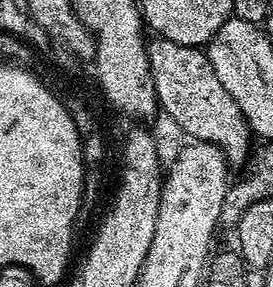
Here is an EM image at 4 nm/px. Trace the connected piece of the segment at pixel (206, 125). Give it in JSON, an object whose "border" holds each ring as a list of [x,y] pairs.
{"border":[[[155,35],[147,41],[147,54],[153,71],[155,94],[159,96],[159,109],[167,112],[172,123],[188,133],[188,138],[212,141],[232,166],[241,164],[247,157],[247,144],[253,141],[251,126],[247,124],[241,107],[237,107],[233,95],[221,87],[221,79],[217,79],[217,71],[213,71],[213,63],[209,63],[206,52]]]}

